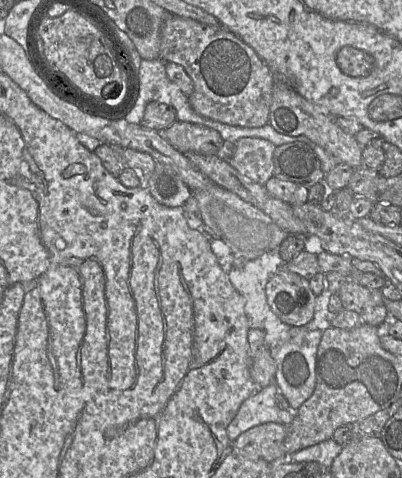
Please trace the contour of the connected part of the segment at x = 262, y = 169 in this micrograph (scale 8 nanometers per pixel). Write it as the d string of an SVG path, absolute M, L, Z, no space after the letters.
M243 137L235 142L235 153L229 163L243 176L265 185L274 176L274 151L276 146L269 140L256 137Z

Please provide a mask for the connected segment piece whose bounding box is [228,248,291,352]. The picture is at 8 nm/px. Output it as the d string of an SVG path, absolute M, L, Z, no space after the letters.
M279 248L265 252L260 257L247 261L240 261L238 267L233 267L228 273L234 288L245 298L245 312L250 328L261 329L265 333L265 342L270 352L280 347L290 339L291 326L282 322L272 311L266 298L266 285L271 277L284 265L280 257Z

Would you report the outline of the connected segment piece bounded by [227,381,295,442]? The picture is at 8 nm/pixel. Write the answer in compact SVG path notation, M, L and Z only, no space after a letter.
M274 381L268 386L258 389L239 407L233 420L227 427L227 435L231 442L239 435L255 426L266 423L277 423L288 426L295 417L295 412L280 408L276 395L282 394Z

